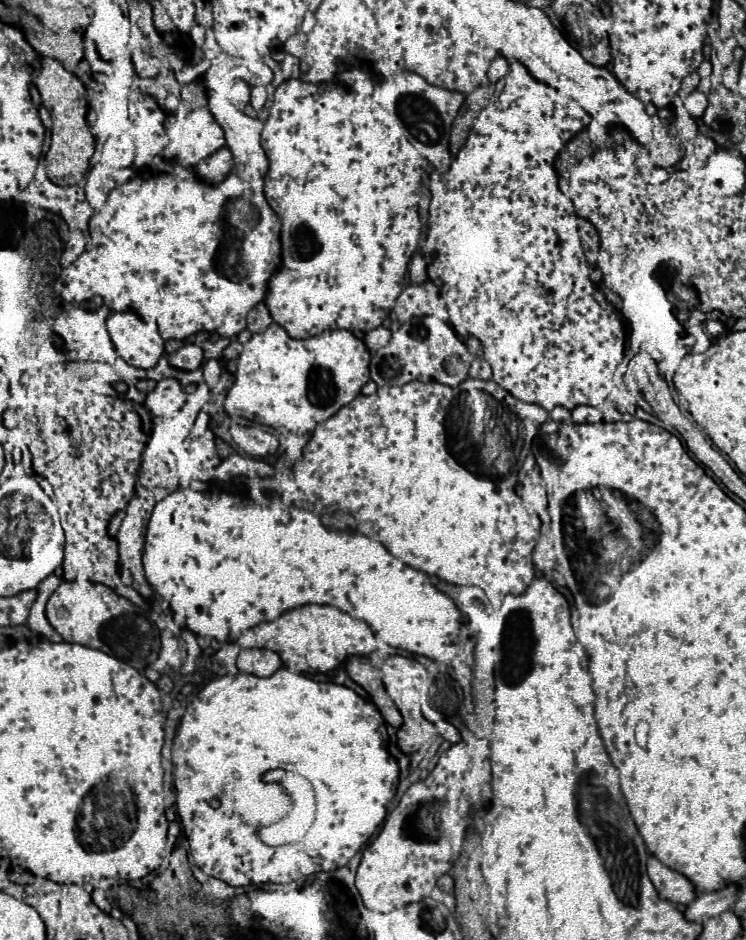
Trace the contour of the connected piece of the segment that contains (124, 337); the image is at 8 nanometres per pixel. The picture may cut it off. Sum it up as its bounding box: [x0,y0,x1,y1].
[106,311,164,369]

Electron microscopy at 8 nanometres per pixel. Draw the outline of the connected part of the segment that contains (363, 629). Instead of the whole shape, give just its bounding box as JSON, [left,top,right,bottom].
[238,605,376,675]

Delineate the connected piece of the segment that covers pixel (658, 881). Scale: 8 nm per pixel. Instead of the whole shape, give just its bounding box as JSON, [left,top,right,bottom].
[648,857,696,905]

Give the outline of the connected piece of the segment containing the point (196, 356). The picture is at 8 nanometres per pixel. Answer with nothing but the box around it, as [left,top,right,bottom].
[168,345,204,371]

